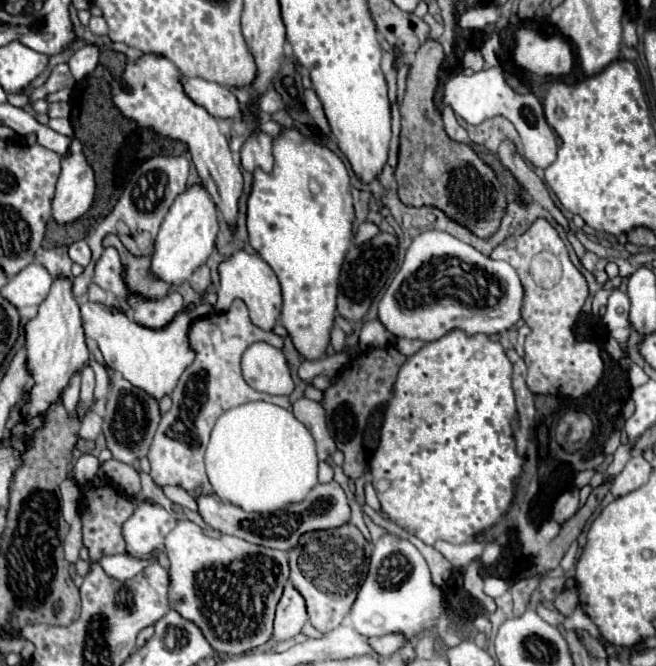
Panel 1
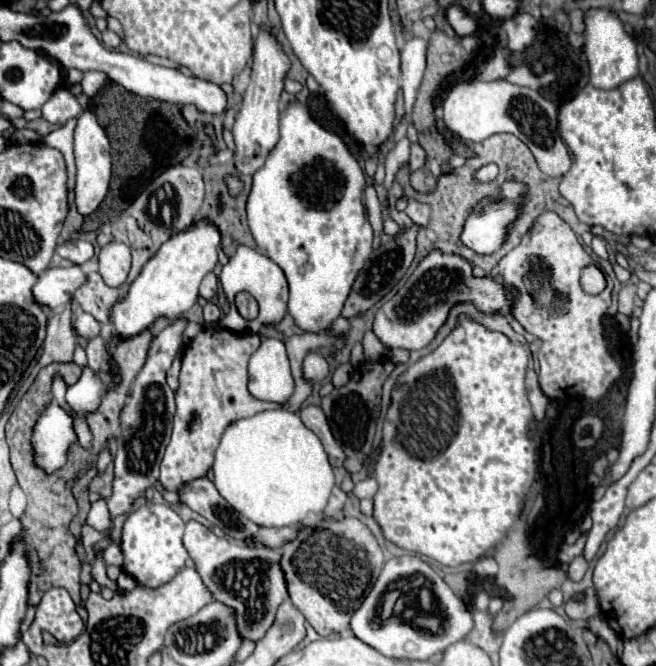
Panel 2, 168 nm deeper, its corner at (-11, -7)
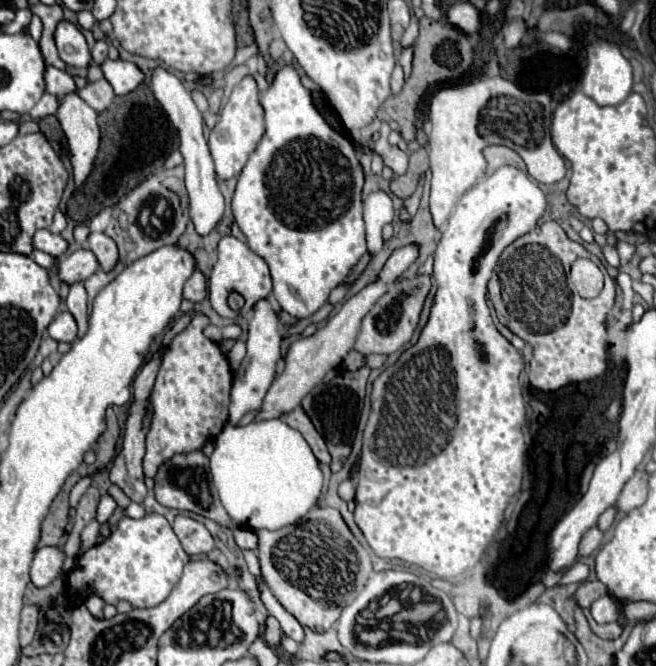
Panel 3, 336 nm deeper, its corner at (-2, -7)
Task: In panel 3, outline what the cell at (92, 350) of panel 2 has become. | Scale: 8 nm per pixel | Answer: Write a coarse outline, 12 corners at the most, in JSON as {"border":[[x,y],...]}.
{"border":[[72,284],[66,300],[78,322],[78,338],[88,332],[86,290]]}

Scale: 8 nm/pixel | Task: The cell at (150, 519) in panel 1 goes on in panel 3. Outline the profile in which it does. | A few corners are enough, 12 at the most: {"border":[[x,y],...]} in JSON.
{"border":[[124,516],[66,574],[70,606],[156,606],[188,554],[170,522]]}

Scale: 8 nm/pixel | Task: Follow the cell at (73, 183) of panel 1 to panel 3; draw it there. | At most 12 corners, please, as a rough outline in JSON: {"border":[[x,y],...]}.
{"border":[[78,92],[58,98],[72,176],[82,188],[100,148],[96,112]]}

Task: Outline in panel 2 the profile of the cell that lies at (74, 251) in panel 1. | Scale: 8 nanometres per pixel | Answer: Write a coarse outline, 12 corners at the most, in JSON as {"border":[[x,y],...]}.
{"border":[[67,240],[55,252],[73,264],[85,264],[93,256],[87,240]]}

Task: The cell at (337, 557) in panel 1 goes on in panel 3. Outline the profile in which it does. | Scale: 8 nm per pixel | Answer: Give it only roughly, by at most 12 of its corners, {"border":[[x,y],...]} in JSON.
{"border":[[336,508],[258,530],[262,578],[328,630],[372,562]]}

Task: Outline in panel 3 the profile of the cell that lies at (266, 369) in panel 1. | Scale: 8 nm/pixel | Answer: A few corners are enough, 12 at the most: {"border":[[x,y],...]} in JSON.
{"border":[[260,300],[232,384],[230,424],[258,410],[282,356],[278,316]]}

